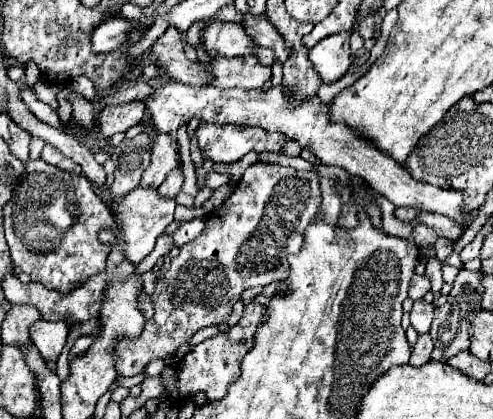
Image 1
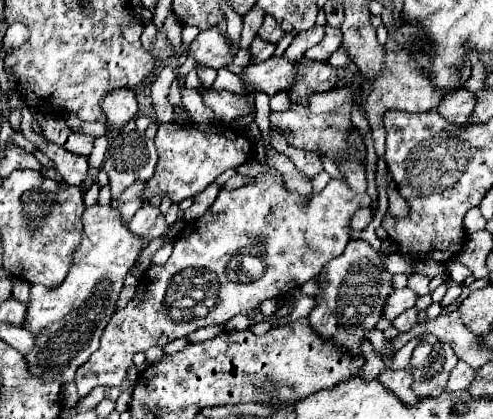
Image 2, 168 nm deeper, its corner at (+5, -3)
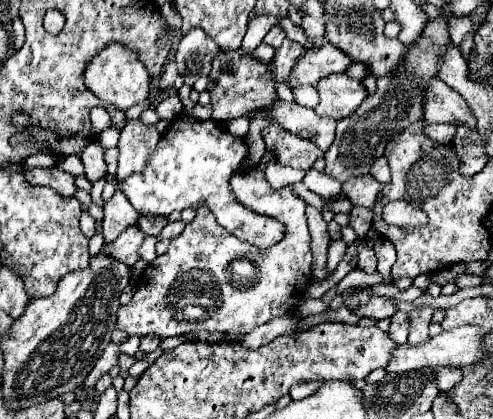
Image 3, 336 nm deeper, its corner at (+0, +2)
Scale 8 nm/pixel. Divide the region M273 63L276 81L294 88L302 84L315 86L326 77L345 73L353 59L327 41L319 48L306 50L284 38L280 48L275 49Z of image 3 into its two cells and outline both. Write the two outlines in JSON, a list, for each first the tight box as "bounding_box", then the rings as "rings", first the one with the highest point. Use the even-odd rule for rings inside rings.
[{"bounding_box":[273,38,306,84],"rings":[[[284,38],[284,42],[280,48],[275,49],[273,69],[276,81],[287,84],[289,76],[291,76],[292,68],[300,60],[300,56],[304,56],[306,49],[296,43],[296,41]]]},{"bounding_box":[287,41,353,88],"rings":[[[326,41],[321,47],[307,50],[304,56],[300,56],[287,85],[291,88],[302,84],[315,86],[326,77],[345,73],[352,63],[353,59],[347,53]]]}]

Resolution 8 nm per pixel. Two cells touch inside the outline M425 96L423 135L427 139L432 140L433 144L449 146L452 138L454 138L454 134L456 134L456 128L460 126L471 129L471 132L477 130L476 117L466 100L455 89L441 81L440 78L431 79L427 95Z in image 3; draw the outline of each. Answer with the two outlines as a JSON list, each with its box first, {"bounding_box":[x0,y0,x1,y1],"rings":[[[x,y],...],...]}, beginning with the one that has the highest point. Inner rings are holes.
[{"bounding_box":[424,78,477,130],"rings":[[[440,78],[431,79],[424,109],[425,124],[465,126],[477,130],[477,120],[466,100]]]},{"bounding_box":[423,124,456,146],"rings":[[[425,124],[423,135],[432,140],[433,144],[449,146],[454,134],[456,134],[456,128],[454,125],[447,124]]]}]

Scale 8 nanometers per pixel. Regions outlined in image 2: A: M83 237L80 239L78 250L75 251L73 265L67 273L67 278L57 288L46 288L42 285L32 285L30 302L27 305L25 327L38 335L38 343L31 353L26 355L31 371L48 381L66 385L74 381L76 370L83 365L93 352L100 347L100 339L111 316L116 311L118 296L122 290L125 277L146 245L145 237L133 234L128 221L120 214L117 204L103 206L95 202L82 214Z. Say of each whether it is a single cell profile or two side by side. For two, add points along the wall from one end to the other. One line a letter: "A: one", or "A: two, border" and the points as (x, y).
A: one

